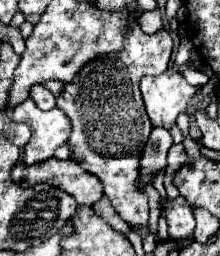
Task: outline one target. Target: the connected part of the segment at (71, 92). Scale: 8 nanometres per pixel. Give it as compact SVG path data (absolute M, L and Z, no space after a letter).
M132 21L128 25L126 43L122 45L122 49L118 53L108 53L108 55L96 57L94 61L86 63L86 67L82 67L76 73L76 77L70 83L66 83L64 89L56 95L56 107L66 113L66 117L70 119L70 125L72 125L70 139L66 141L68 145L72 145L70 159L100 179L100 183L104 187L104 197L108 197L108 201L118 211L118 215L132 227L134 225L142 227L148 223L148 197L146 197L146 193L138 191L136 179L138 179L138 161L140 161L138 153L142 151L142 145L148 141L148 135L152 131L150 119L146 117L146 109L144 109L144 101L142 101L138 83L140 83L140 77L144 77L144 75L164 73L168 67L168 61L170 61L170 53L172 53L172 37L166 29L160 29L154 35L146 35L140 29L138 21Z

